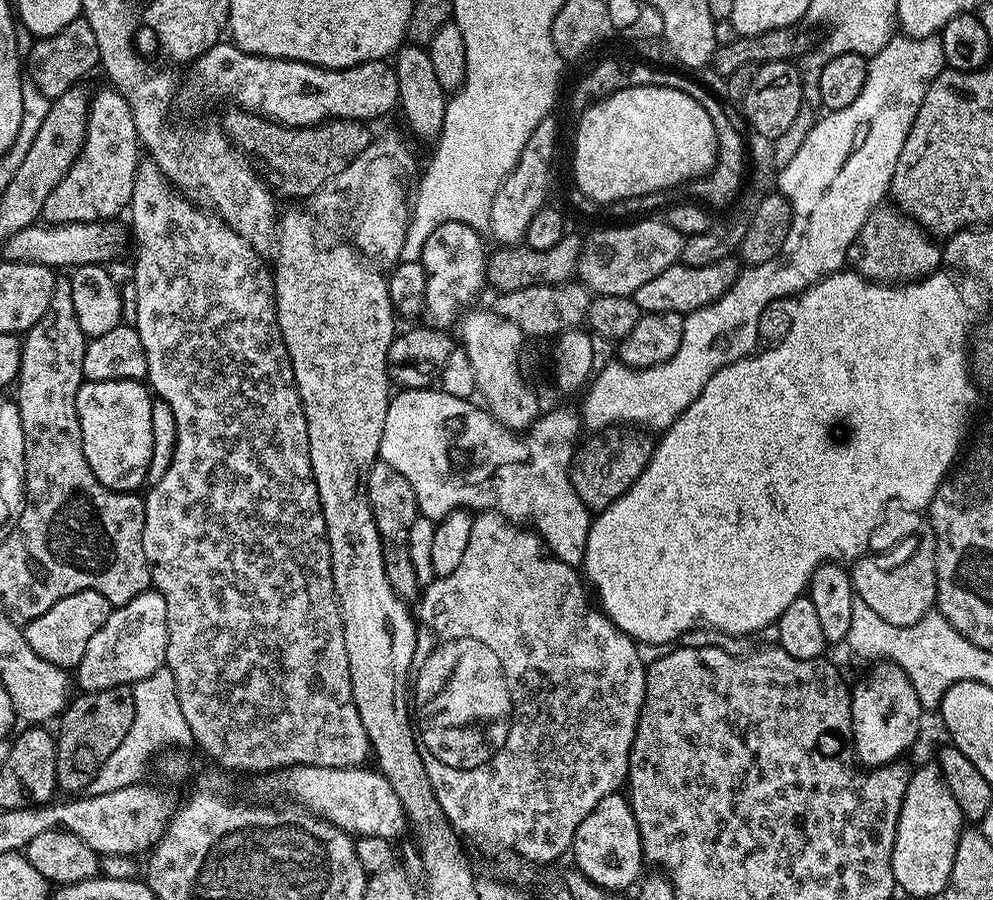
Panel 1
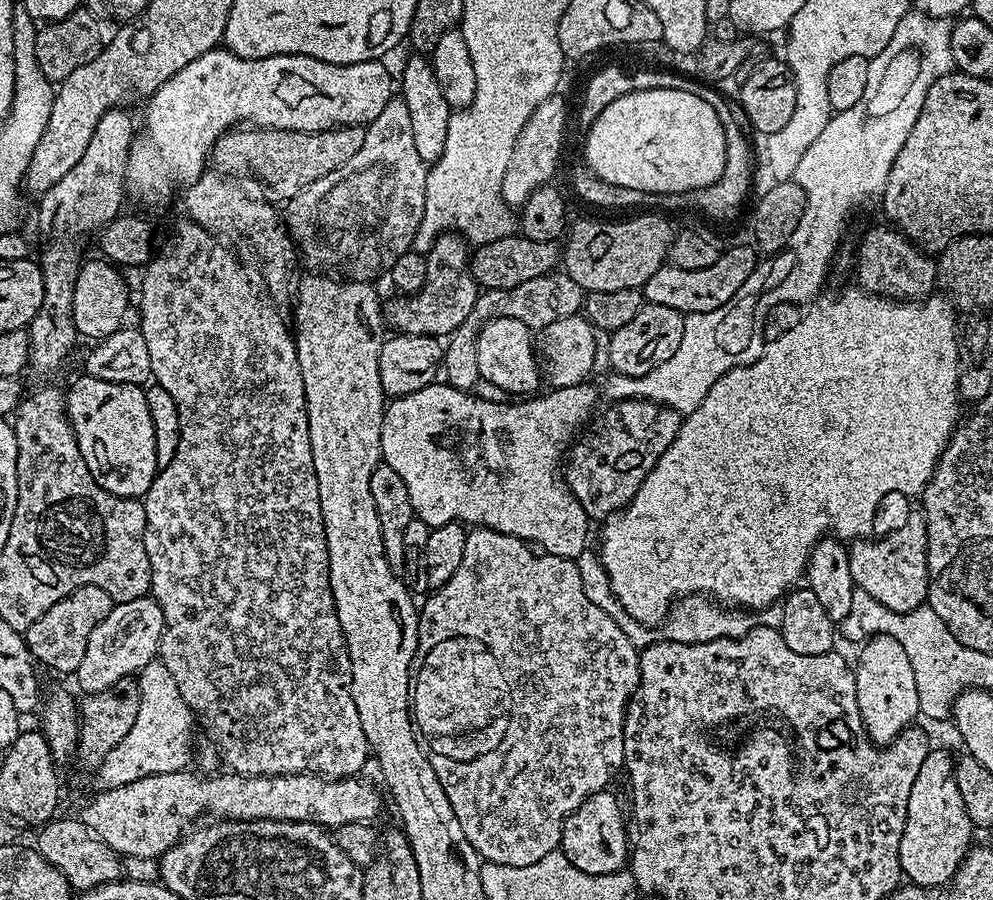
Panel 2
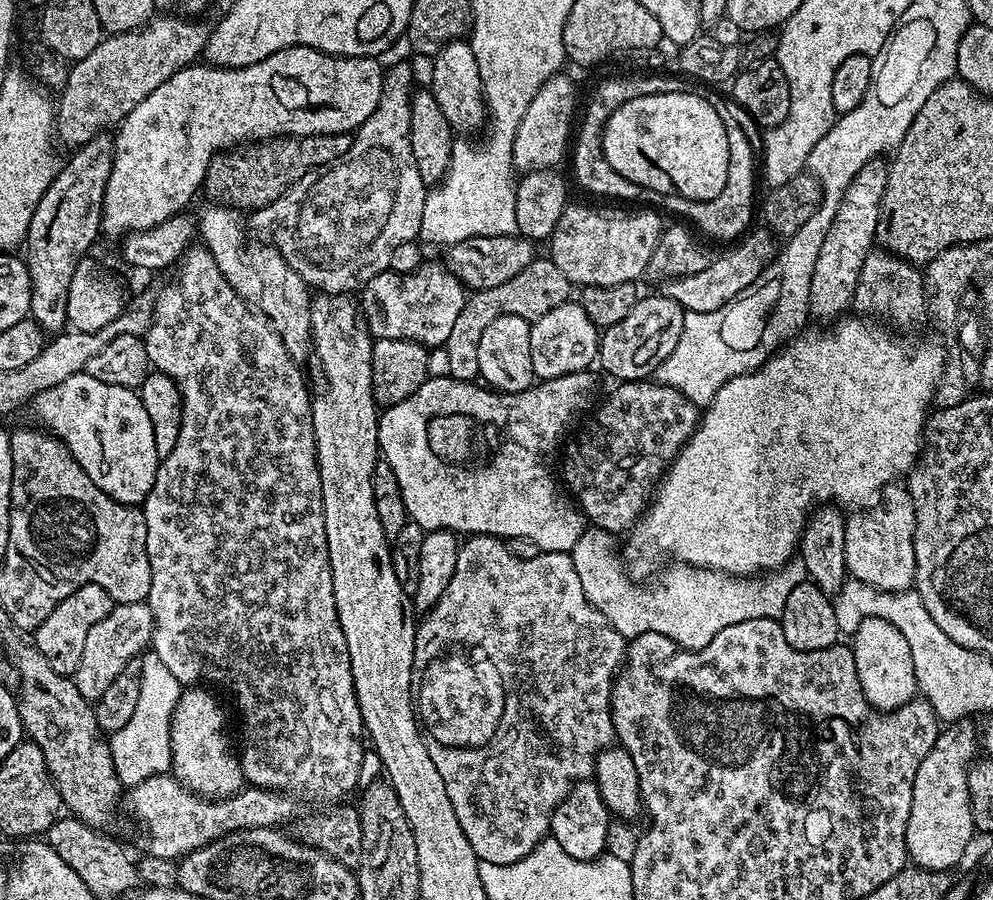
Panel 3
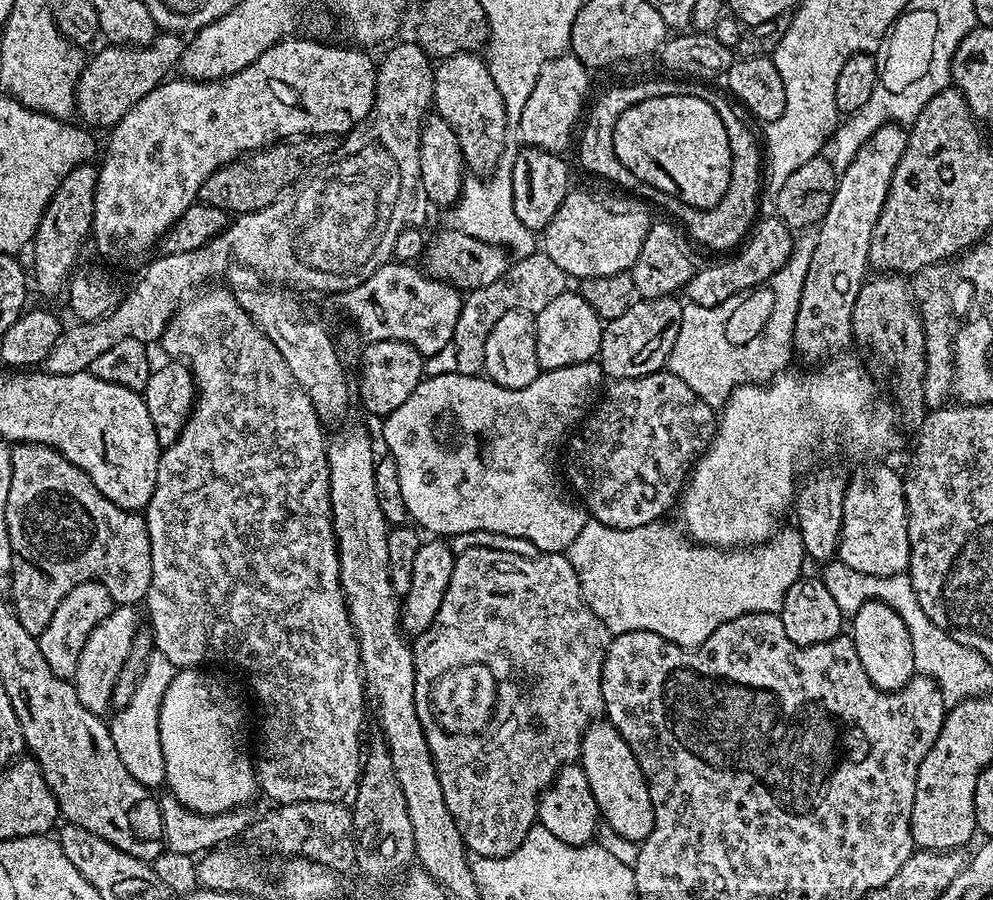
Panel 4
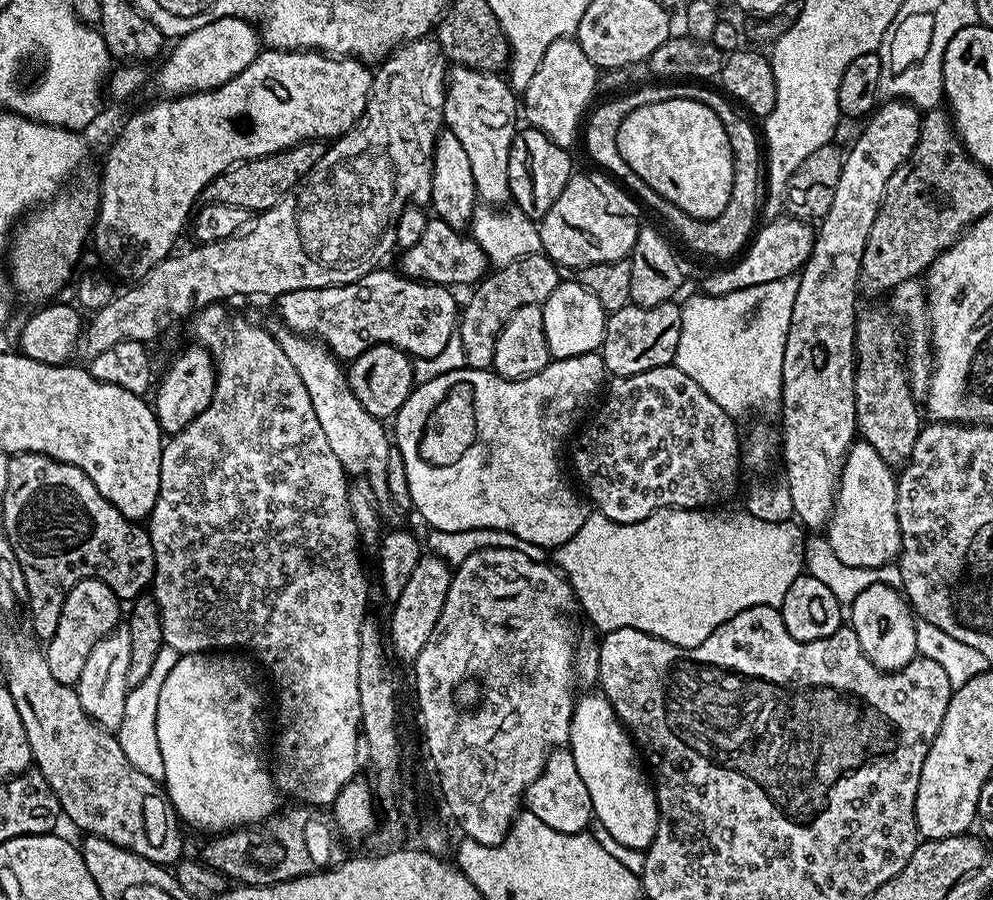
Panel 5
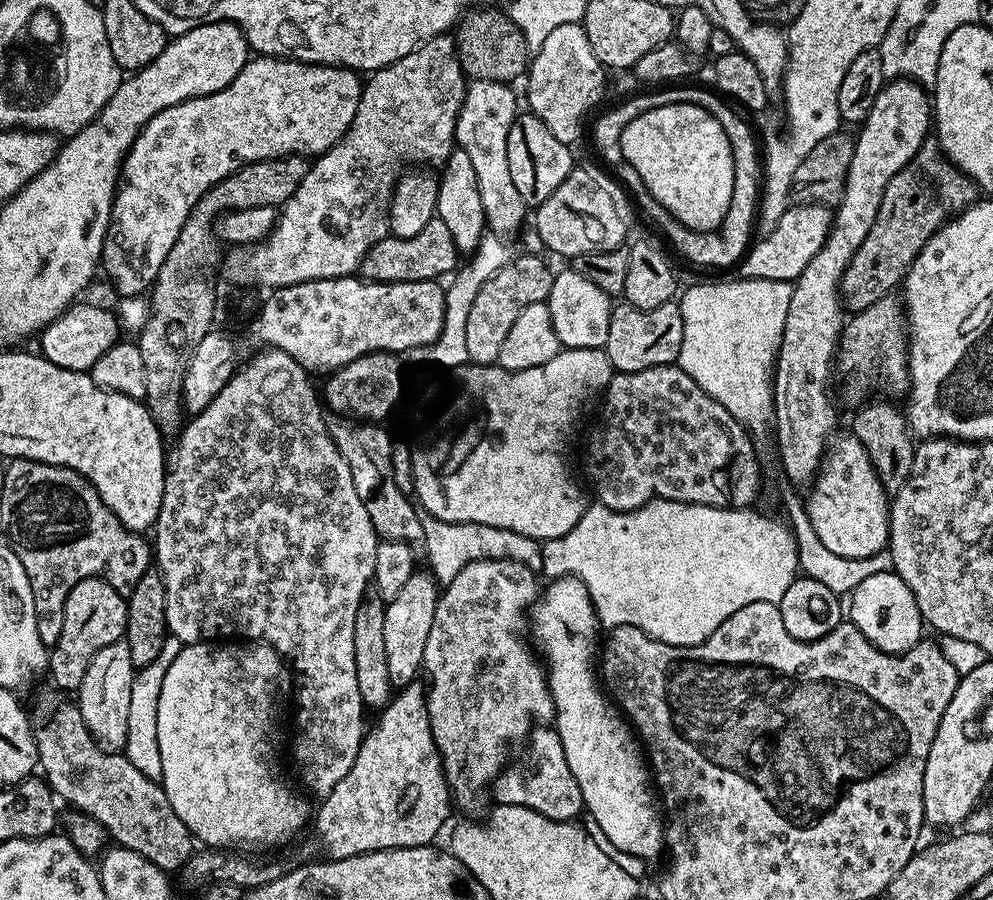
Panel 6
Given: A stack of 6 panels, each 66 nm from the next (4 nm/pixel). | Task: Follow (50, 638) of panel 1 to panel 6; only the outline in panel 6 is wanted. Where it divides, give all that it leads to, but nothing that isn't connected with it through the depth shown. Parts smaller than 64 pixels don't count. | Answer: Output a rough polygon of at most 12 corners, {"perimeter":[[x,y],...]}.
{"perimeter":[[91,576],[70,590],[47,675],[75,693],[124,639],[128,601]]}

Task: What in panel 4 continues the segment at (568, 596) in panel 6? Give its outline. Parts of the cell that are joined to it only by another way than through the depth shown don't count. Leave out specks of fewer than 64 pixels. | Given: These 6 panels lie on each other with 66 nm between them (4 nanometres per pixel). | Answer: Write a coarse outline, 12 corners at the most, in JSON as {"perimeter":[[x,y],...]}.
{"perimeter":[[593,722],[578,763],[603,823],[654,830],[650,790],[615,726]]}

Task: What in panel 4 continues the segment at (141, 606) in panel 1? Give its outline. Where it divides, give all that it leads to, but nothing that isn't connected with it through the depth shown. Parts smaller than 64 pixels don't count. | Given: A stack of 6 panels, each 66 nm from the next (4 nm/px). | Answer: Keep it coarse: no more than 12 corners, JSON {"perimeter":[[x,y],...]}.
{"perimeter":[[132,606],[113,607],[86,638],[74,677],[86,710],[109,711],[138,631]]}

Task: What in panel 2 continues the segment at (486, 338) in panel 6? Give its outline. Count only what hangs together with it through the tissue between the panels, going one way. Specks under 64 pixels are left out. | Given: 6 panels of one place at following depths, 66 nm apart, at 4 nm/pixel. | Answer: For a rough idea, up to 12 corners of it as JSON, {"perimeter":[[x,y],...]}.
{"perimeter":[[563,270],[490,288],[444,344],[442,376],[470,390],[480,380],[477,338],[494,316],[539,330],[584,307]]}

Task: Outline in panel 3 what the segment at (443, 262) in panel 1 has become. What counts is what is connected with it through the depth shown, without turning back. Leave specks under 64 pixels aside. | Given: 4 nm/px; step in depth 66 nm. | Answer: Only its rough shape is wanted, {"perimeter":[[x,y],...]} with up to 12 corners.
{"perimeter":[[443,263],[378,274],[358,292],[373,338],[429,350],[466,289]]}

